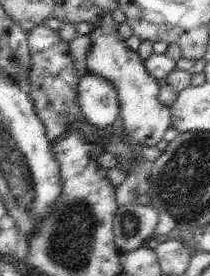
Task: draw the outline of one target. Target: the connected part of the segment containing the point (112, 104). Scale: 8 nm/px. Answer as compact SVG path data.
M84 75L80 79L76 107L80 111L80 119L100 131L108 131L120 115L118 95L114 87L110 85L110 81L96 75Z

